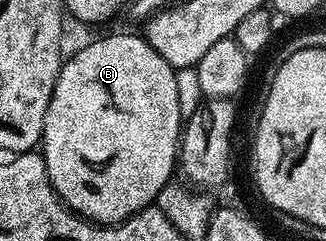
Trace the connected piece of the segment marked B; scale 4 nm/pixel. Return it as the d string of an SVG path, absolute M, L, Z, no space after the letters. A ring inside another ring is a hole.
M108 34L105 38L96 38L88 42L77 54L72 54L63 59L58 80L54 84L54 92L50 100L50 108L46 108L44 121L44 136L42 139L42 153L46 172L50 176L50 184L56 190L61 200L71 209L75 210L82 218L97 224L115 224L125 222L138 211L153 205L165 185L173 181L172 176L178 166L178 151L180 148L180 132L182 121L178 112L178 89L176 81L177 69L166 60L157 57L144 36L138 34Z

